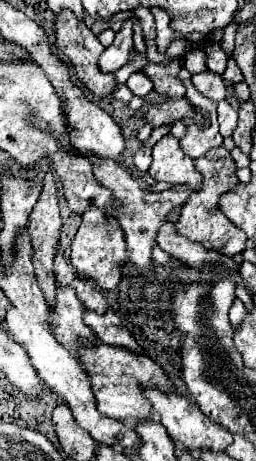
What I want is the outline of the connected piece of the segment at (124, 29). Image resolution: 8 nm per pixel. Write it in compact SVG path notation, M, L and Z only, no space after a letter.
M133 18L123 20L123 26L117 32L115 42L99 58L99 68L103 72L115 72L129 60L129 54L135 48L133 46L133 22L135 22Z

